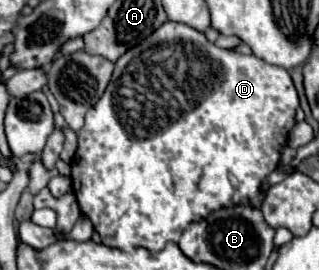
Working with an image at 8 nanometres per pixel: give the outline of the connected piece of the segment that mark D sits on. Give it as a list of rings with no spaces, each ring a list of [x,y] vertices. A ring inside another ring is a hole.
[[[167,21],[149,39],[145,39],[145,43],[137,45],[133,49],[133,53],[127,53],[125,57],[121,57],[115,63],[115,77],[111,79],[107,93],[85,115],[85,125],[79,131],[79,147],[71,161],[71,181],[73,181],[73,193],[77,197],[79,209],[83,215],[87,215],[91,219],[93,229],[101,235],[103,245],[117,247],[123,251],[135,249],[135,247],[145,247],[149,251],[161,251],[169,241],[177,243],[181,233],[191,223],[207,219],[217,209],[235,207],[235,205],[259,209],[265,199],[263,181],[267,175],[271,175],[279,167],[281,153],[287,147],[289,131],[295,127],[295,111],[297,109],[299,109],[299,97],[297,97],[295,85],[293,85],[287,69],[269,65],[269,63],[257,59],[255,55],[241,55],[241,53],[233,53],[229,49],[219,49],[213,43],[209,43],[201,31],[197,31],[189,25],[183,25],[183,23]],[[139,69],[141,69],[143,81],[139,79]],[[127,79],[131,81],[131,85],[119,87]]]

